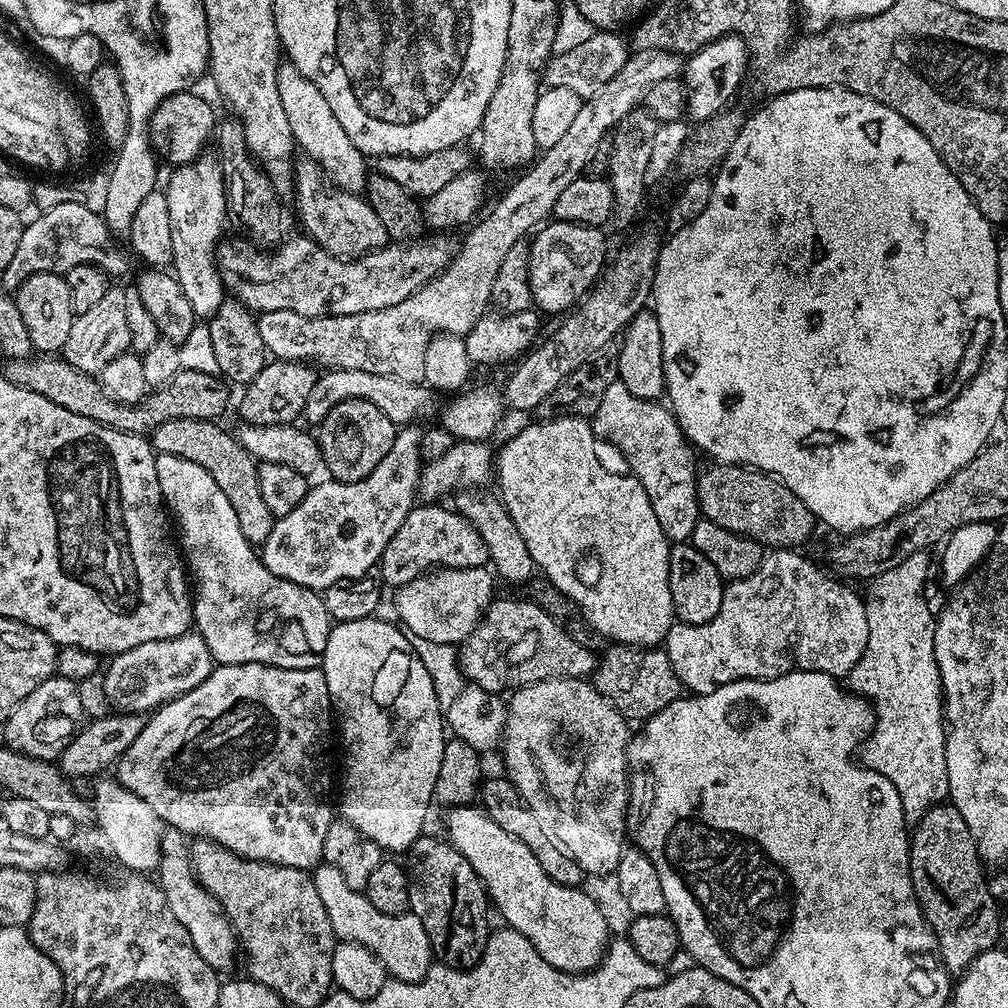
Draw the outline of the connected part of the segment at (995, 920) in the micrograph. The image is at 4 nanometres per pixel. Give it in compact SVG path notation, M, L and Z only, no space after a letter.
M950 802L936 804L921 820L915 821L910 832L910 878L914 882L914 894L924 912L926 922L932 927L936 936L940 961L949 973L965 972L978 954L997 947L1000 936L1000 912L998 901L988 889L988 880L984 876L985 865L982 863L970 826L958 814Z

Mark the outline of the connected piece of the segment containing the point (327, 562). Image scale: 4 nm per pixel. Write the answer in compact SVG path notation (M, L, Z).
M413 422L401 427L394 438L394 446L376 469L358 482L342 482L331 478L316 482L309 487L306 498L290 510L290 514L279 517L272 527L270 538L262 546L264 564L278 578L286 578L303 588L323 590L334 586L339 580L367 576L380 563L380 555L386 550L390 538L398 534L398 526L406 522L406 514L417 503L420 486L420 443L424 428Z

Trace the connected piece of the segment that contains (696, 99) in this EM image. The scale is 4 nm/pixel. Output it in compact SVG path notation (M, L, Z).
M723 36L691 53L682 72L685 87L689 89L687 117L691 117L693 123L701 124L719 115L728 106L726 104L735 94L749 64L748 48L740 36Z

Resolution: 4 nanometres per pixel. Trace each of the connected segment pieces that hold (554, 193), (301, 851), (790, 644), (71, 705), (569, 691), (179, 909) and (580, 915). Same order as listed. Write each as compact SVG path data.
M661 48L633 51L622 70L602 86L602 90L581 103L574 123L561 141L543 149L519 173L521 176L488 217L481 224L473 223L465 231L469 232L464 236L462 248L455 251L452 261L430 283L410 294L406 302L386 306L386 310L345 316L307 316L294 314L294 310L259 313L258 334L262 336L267 355L278 360L311 362L324 370L366 370L366 374L390 374L394 378L423 381L426 350L432 337L437 334L467 336L468 331L489 311L494 278L510 246L521 243L525 239L524 232L539 229L552 216L554 202L558 202L562 190L585 175L594 154L609 139L616 124L638 107L644 95L658 86L658 82L677 78L681 72L682 60L677 53Z
M222 664L213 667L212 673L194 690L161 704L145 719L142 734L120 755L114 768L115 779L121 786L138 794L154 814L169 829L188 838L212 840L247 860L261 860L267 864L312 870L324 860L326 830L334 819L334 792L332 796L332 764L328 761L328 739L334 736L334 709L326 678L319 667L308 669L282 669L264 664Z
M796 550L769 551L754 574L725 583L722 606L710 622L673 623L662 647L670 658L670 666L674 666L674 674L678 674L681 685L689 693L704 696L730 682L773 680L791 672L821 672L837 678L847 677L866 648L865 601L861 597L859 600L847 588L847 583L833 578L823 567L815 568L800 554Z
M58 674L42 682L2 725L3 743L13 748L15 752L21 752L39 760L59 761L66 746L76 737L86 720L82 710L82 698L78 698L76 686L77 681L67 680Z
M563 676L534 682L515 689L511 696L512 701L506 704L502 737L508 779L519 792L521 801L534 810L546 834L572 856L589 877L615 873L626 847L629 821L629 721L584 678Z
M166 834L162 838L158 883L174 918L178 918L186 934L190 934L190 942L194 942L194 950L202 954L202 958L215 972L228 974L224 972L230 971L235 966L236 956L238 960L236 931L233 930L228 915L224 913L220 903L200 885L200 880L192 868L189 845L183 835Z
M452 806L447 812L446 840L464 855L470 866L474 866L489 901L504 919L501 921L521 932L550 966L563 972L591 972L610 947L608 920L595 898L587 896L583 887L571 888L554 882L554 878L542 870L542 862L534 858L530 846L518 842L514 834L506 834L483 807Z

